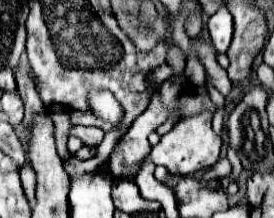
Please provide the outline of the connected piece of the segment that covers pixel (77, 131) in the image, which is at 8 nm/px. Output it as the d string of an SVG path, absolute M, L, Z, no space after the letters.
M74 126L70 130L70 136L76 136L84 142L84 146L98 146L104 138L104 132L100 128L86 128L86 126Z

